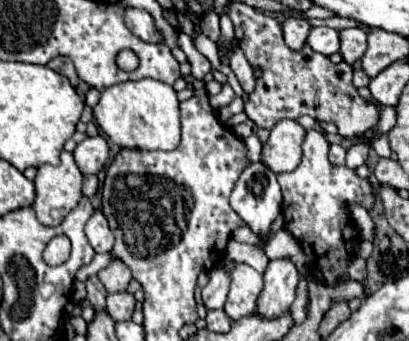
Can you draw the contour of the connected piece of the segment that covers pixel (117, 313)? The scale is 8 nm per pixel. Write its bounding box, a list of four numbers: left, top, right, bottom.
[106,292,134,322]

